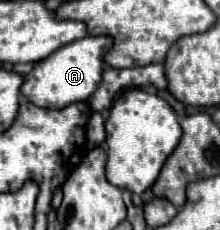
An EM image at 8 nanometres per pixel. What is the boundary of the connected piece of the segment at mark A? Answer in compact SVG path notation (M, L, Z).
M85 36L81 40L61 46L49 58L37 62L29 74L25 74L21 94L35 106L43 108L65 108L67 104L87 100L101 82L103 52L107 52L109 48L111 48L109 36Z

